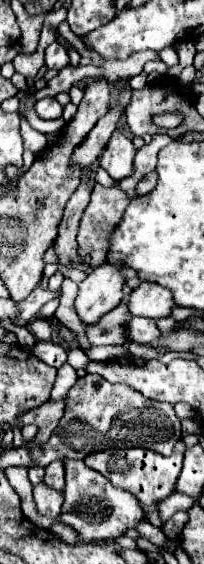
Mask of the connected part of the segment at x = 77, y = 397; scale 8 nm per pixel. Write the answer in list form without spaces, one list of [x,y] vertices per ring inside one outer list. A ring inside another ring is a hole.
[[[87,374],[69,390],[65,414],[53,430],[53,436],[41,444],[41,452],[33,456],[33,464],[47,468],[55,460],[83,460],[91,452],[111,448],[147,448],[169,456],[179,438],[181,424],[171,404],[149,400],[127,384],[111,384],[97,374]]]

